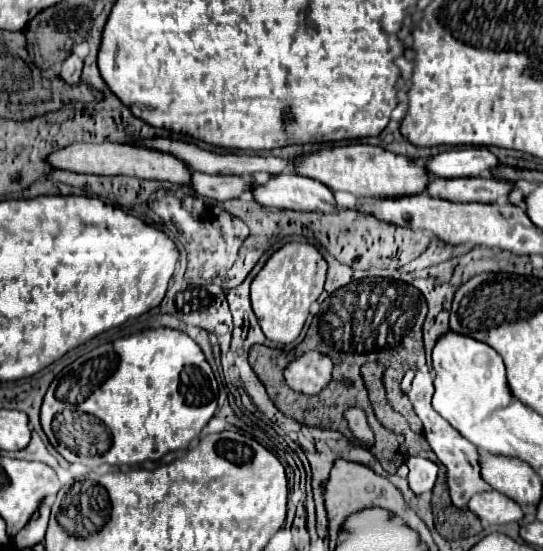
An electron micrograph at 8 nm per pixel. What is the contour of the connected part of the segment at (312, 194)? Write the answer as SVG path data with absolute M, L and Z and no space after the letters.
M284 172L274 176L266 186L256 186L254 200L272 210L302 210L302 212L338 212L336 198L322 182Z

